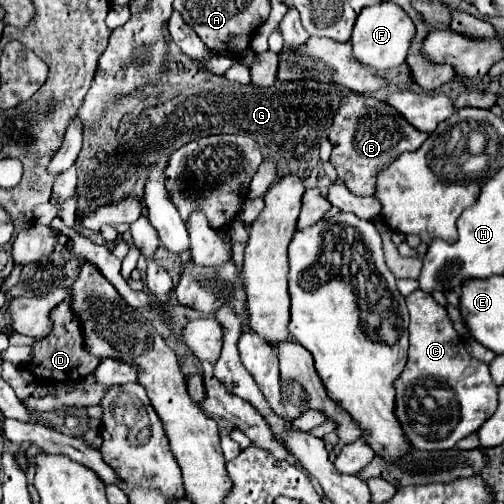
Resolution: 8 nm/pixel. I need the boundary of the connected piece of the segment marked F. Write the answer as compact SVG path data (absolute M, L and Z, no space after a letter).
M379 2L379 4L367 6L359 14L355 28L353 28L353 38L351 38L353 56L357 62L361 62L363 66L373 68L373 70L385 72L385 70L397 68L405 62L413 32L415 32L415 26L411 24L411 18L397 4Z

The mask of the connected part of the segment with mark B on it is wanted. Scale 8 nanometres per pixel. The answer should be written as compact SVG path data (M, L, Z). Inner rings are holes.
M349 94L341 100L341 106L331 124L329 132L329 142L333 144L331 164L335 166L339 178L345 182L351 194L371 196L375 192L377 174L385 170L403 152L417 150L427 138L429 134L411 128L411 124L407 124L403 116L399 116L399 112L387 108L385 102Z

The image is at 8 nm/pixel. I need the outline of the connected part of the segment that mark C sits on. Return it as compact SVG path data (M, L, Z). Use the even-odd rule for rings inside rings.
M415 290L407 296L407 308L411 316L409 324L409 360L403 376L397 380L397 408L395 414L403 424L403 430L417 450L449 450L457 440L477 432L481 424L497 410L497 384L489 374L489 366L467 354L463 340L453 328L449 314L439 306L433 296ZM431 384L439 384L437 392L431 392ZM431 396L439 404L439 414L427 412L413 402L417 398Z

